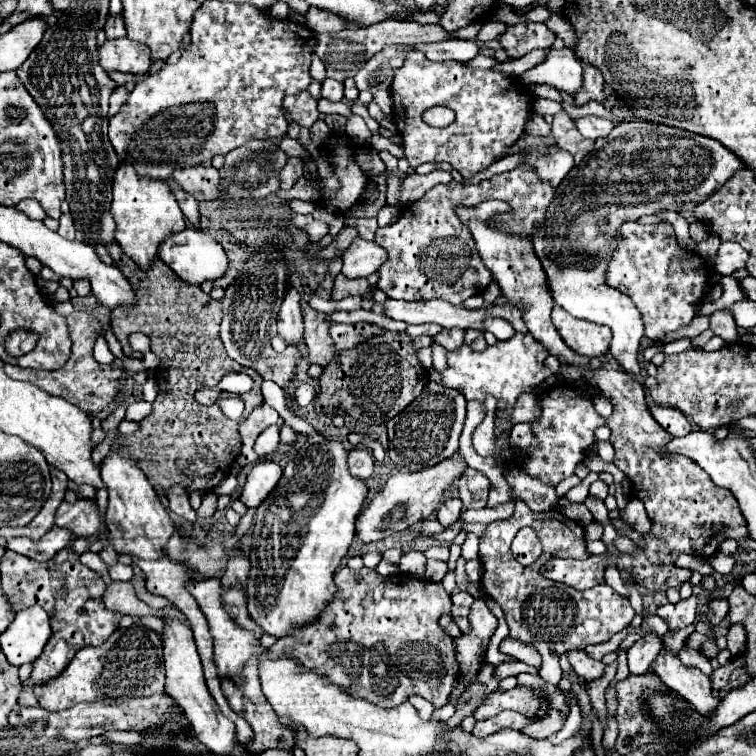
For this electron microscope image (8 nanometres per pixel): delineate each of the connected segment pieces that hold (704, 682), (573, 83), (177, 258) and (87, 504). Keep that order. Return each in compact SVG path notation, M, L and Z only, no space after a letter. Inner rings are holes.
M660 650L650 668L662 678L668 688L682 694L682 698L688 700L702 716L708 716L718 706L720 700L712 698L710 676L706 676L698 668L684 666L678 654L670 650Z
M566 46L562 50L548 50L544 62L526 70L520 80L532 84L550 84L572 96L582 88L582 62L574 50Z
M186 228L178 234L168 236L158 250L158 258L162 258L164 264L168 264L184 282L188 284L202 284L206 280L216 280L220 278L226 268L228 268L228 258L224 248L206 232L202 230L194 230L194 228Z
M78 498L74 504L62 502L56 512L56 526L66 528L78 536L106 534L106 524L98 514L96 500Z

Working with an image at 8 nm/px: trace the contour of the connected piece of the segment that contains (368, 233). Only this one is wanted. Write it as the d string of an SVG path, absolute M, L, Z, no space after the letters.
M362 218L362 222L358 222L358 232L360 232L360 236L366 238L366 240L374 240L376 228L378 228L376 218Z

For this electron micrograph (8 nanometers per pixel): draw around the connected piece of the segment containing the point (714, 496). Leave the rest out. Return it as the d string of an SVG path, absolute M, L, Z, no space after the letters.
M608 368L588 370L584 376L594 380L598 390L614 404L614 412L606 420L606 426L612 430L610 442L616 452L614 464L632 482L628 498L638 498L644 502L646 514L652 520L652 530L644 534L644 548L636 546L634 554L620 552L616 560L612 560L610 552L588 556L586 560L552 558L542 566L540 572L544 578L554 582L562 582L576 590L586 590L602 584L604 570L614 564L620 572L628 572L634 584L652 592L666 592L668 588L680 590L680 586L692 578L692 570L678 568L674 564L680 554L708 560L720 550L724 540L734 538L742 546L748 538L746 520L738 510L738 502L730 490L716 488L710 476L700 466L694 466L694 462L690 462L686 456L662 452L672 436L648 412L644 388L634 376Z

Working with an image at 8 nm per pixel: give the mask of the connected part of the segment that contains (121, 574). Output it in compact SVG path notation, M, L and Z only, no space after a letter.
M114 564L108 572L110 572L112 580L122 580L122 582L126 582L126 580L130 580L134 576L132 566L124 566L124 564Z

